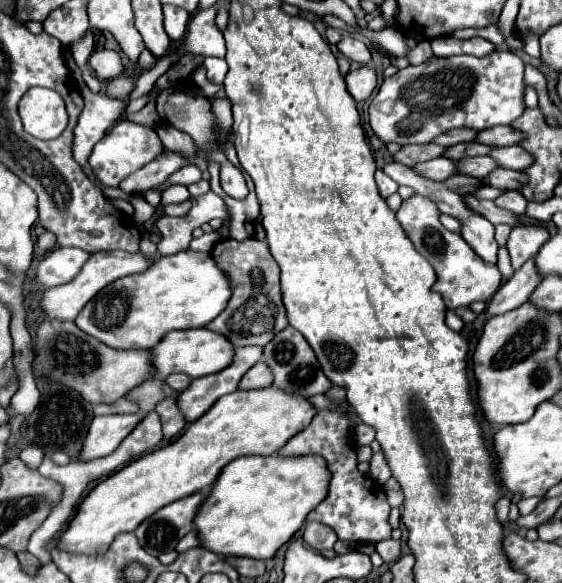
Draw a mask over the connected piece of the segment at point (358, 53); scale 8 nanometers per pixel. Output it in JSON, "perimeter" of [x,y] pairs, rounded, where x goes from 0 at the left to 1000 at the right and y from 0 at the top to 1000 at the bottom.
{"perimeter":[[[614,60],[614,63],[600,74],[600,81],[603,81],[603,87],[607,87],[617,101],[625,101],[625,105],[635,105],[635,108],[642,108],[642,111],[653,111],[653,108],[660,105],[660,91],[657,91],[653,77],[649,77],[646,70],[625,63],[625,60]]]}

